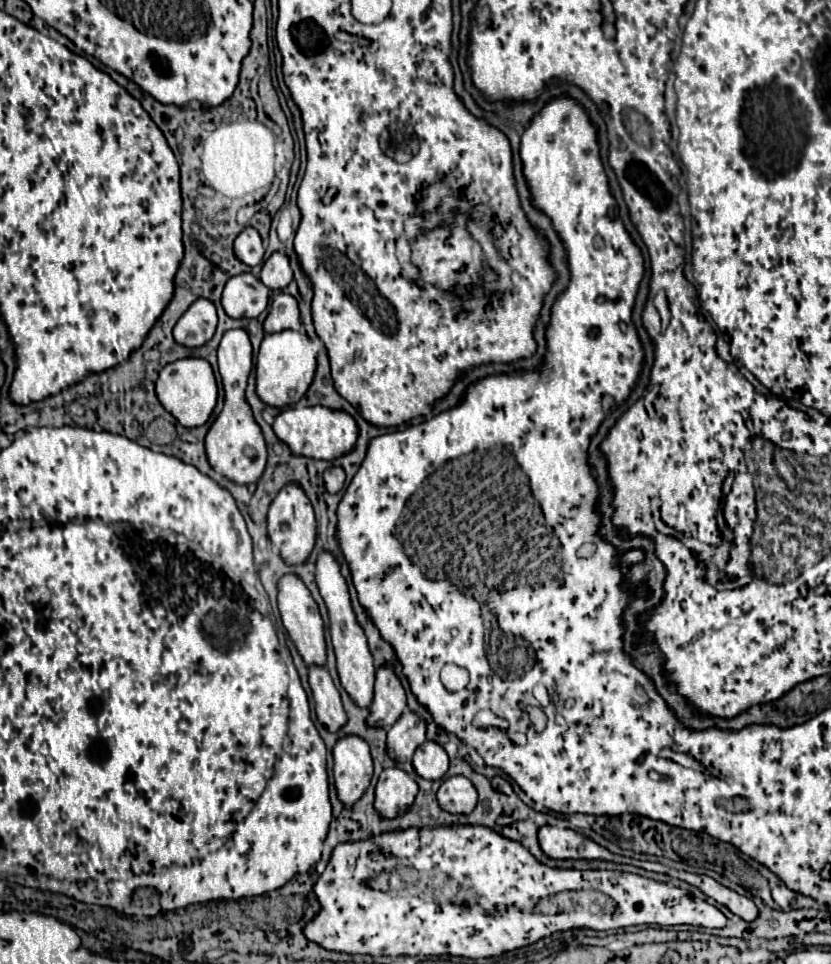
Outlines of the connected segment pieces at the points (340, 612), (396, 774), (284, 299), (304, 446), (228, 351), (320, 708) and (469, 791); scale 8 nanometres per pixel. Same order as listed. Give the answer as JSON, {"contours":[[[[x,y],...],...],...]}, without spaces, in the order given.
{"contours":[[[[322,553],[316,561],[316,583],[318,583],[320,595],[326,601],[328,615],[330,615],[330,633],[332,633],[332,645],[334,645],[334,651],[336,651],[340,683],[358,707],[368,707],[374,699],[376,669],[374,669],[372,655],[370,655],[370,649],[368,649],[368,643],[366,643],[366,635],[364,635],[362,627],[358,625],[358,621],[354,617],[354,611],[352,611],[352,605],[350,605],[348,585],[344,581],[342,573],[340,573],[340,565],[336,563],[336,559],[330,553]]],[[[398,767],[384,769],[376,785],[376,811],[382,819],[394,819],[400,811],[408,811],[416,799],[416,781]]],[[[278,293],[272,299],[268,317],[264,319],[264,331],[266,333],[278,333],[278,331],[300,331],[302,321],[300,321],[300,311],[298,311],[298,301],[292,295]]],[[[322,405],[316,407],[302,407],[302,409],[286,409],[282,411],[274,423],[274,433],[280,441],[284,441],[294,455],[304,455],[310,459],[336,459],[356,445],[358,427],[356,421],[344,411],[332,411]]],[[[230,329],[224,333],[222,343],[218,347],[218,365],[224,385],[224,405],[216,421],[210,425],[206,433],[204,447],[206,447],[208,463],[212,465],[214,471],[218,471],[220,475],[224,475],[226,479],[238,485],[248,485],[258,481],[258,477],[266,467],[266,443],[264,443],[262,429],[254,421],[252,409],[244,395],[246,381],[252,369],[252,345],[244,329]]],[[[310,667],[310,689],[318,721],[330,733],[338,733],[346,723],[346,715],[340,693],[336,691],[326,667]]],[[[462,775],[448,777],[438,789],[438,803],[448,813],[468,815],[476,807],[476,789]]]]}

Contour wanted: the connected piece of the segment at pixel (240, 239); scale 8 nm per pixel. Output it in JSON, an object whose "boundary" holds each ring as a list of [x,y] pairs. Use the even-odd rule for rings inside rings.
{"boundary":[[[244,227],[242,233],[236,237],[234,255],[242,263],[246,263],[250,267],[254,267],[254,265],[258,265],[262,261],[264,243],[262,243],[262,239],[260,239],[260,235],[258,235],[258,231],[254,227]]]}

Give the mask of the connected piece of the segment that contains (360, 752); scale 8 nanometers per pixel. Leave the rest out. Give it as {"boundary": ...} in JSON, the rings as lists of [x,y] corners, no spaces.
{"boundary":[[[356,735],[342,737],[334,747],[336,793],[344,807],[352,807],[368,789],[372,779],[370,747]]]}

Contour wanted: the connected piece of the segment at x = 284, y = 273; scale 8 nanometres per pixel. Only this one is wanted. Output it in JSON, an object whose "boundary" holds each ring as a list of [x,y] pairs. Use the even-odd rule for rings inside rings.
{"boundary":[[[272,253],[260,271],[260,281],[274,293],[282,291],[292,281],[292,269],[284,253]]]}

